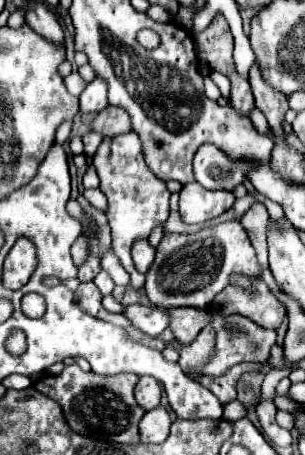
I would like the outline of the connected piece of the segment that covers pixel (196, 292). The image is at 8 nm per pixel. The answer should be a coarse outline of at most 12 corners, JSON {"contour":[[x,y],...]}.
{"contour":[[238,221],[166,233],[146,273],[158,307],[206,309],[262,271]]}

